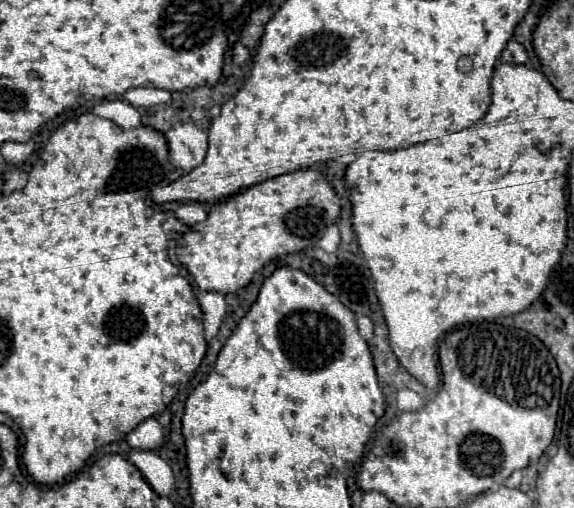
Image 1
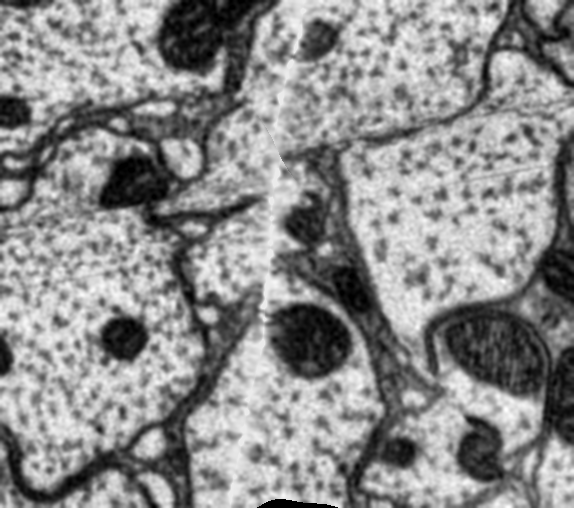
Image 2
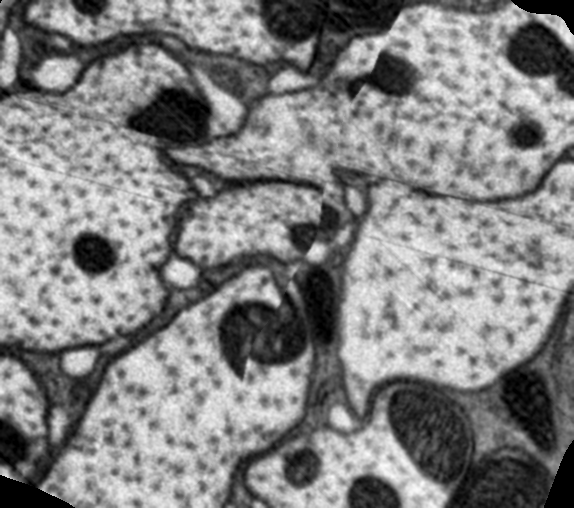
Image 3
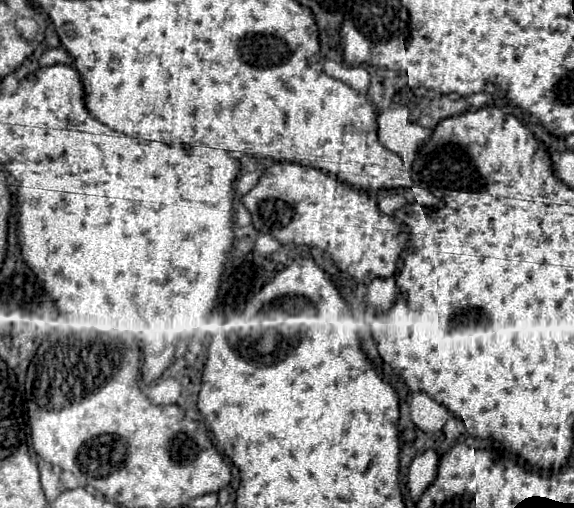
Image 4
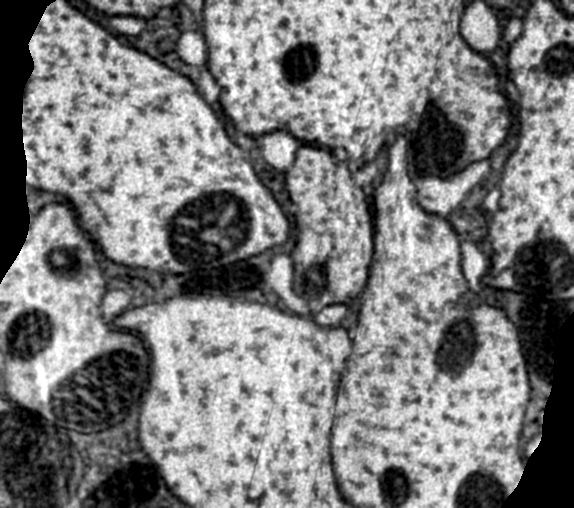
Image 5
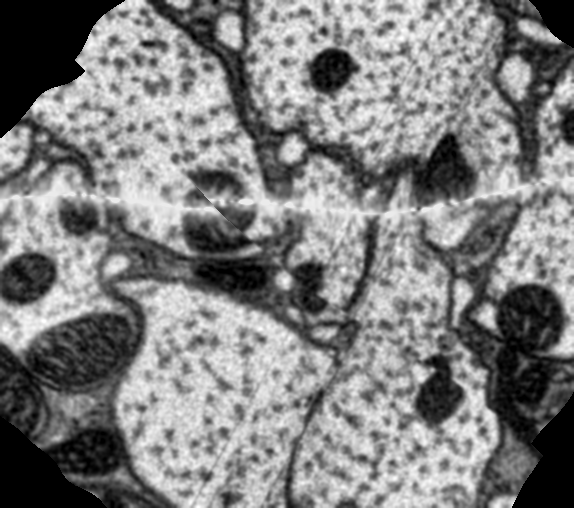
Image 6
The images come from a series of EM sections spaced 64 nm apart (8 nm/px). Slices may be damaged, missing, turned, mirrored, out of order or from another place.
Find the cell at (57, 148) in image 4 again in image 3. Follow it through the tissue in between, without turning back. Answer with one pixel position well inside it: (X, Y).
(450, 293)

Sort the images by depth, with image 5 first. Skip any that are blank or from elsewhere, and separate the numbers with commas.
5, 3, 6, 4, 2, 1

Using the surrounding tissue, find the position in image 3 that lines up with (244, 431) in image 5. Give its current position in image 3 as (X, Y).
(469, 285)

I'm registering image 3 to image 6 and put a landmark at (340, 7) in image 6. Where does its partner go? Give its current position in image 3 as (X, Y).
(32, 259)

